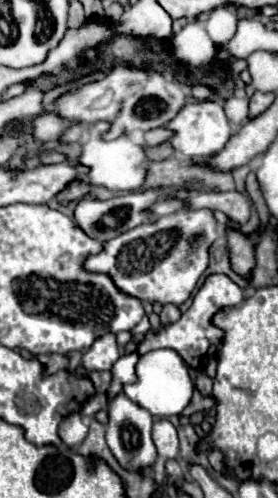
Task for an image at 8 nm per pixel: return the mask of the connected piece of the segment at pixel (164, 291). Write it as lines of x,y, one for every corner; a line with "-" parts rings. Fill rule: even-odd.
180,210
160,216
150,224
136,226
104,244
100,254
86,260
86,270
112,276
114,284
144,302
180,306
196,288
198,278
208,266
208,248
216,240
216,218
212,210

